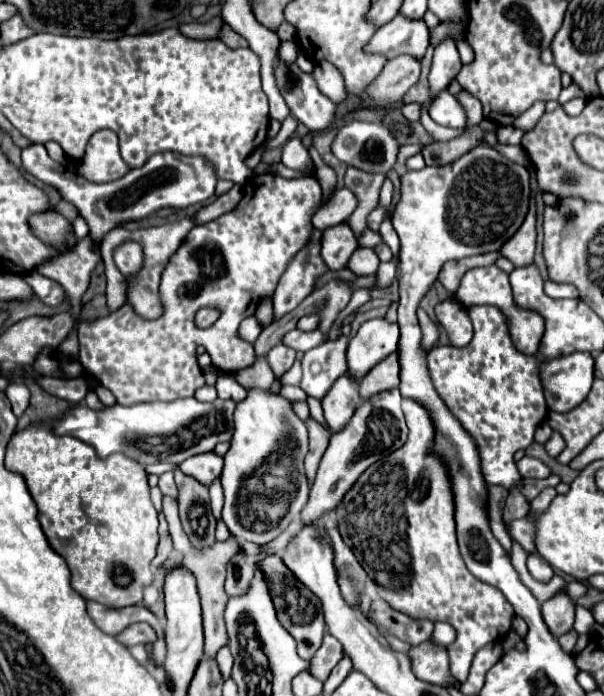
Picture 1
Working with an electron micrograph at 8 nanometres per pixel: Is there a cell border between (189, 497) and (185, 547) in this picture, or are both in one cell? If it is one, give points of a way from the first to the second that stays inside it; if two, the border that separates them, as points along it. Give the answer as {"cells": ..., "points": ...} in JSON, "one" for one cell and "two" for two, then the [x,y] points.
{"cells":"two","points":[[176,501],[179,507],[179,518],[182,527],[192,545],[202,548],[203,546],[213,545],[217,541]]}

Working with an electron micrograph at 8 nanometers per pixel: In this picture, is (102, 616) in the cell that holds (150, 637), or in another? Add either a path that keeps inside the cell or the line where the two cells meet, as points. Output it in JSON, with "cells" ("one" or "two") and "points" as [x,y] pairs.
{"cells":"two","points":[[115,636],[125,628],[128,628],[128,625],[132,623],[146,622],[157,633],[156,642]]}

